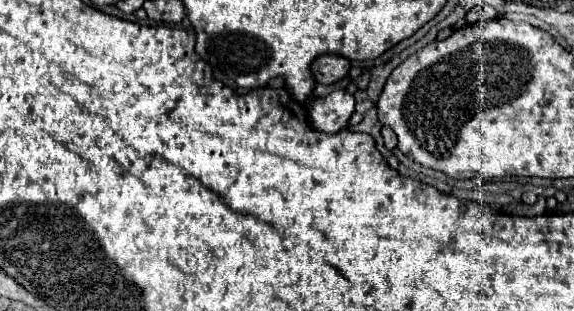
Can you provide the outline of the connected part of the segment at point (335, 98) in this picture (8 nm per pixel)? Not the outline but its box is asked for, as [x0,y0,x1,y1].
[309,90,355,132]

